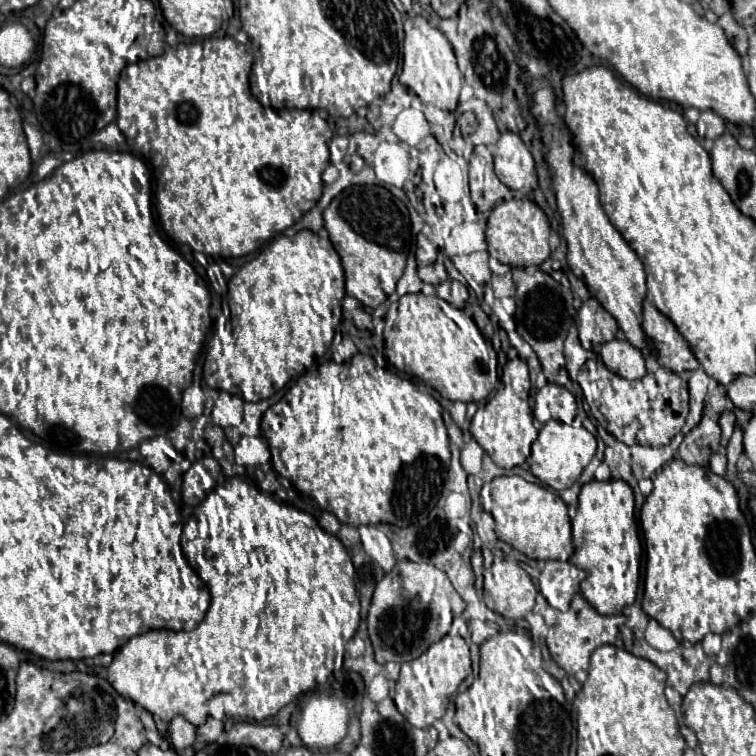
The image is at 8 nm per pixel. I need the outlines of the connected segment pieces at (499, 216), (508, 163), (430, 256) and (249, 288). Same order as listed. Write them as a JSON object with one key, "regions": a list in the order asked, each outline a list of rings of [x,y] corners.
{"regions":[[[[508,199],[498,203],[488,217],[486,225],[488,253],[490,257],[510,267],[542,265],[551,254],[548,245],[550,234],[551,226],[547,216],[532,199]]],[[[502,133],[498,141],[498,157],[494,157],[498,179],[522,195],[530,195],[538,187],[532,153],[514,133]]],[[[420,233],[418,235],[418,247],[416,247],[416,261],[420,265],[430,265],[436,261],[436,255],[438,255],[438,249]]],[[[308,229],[298,231],[294,237],[280,235],[274,239],[256,259],[238,269],[238,273],[228,281],[227,291],[224,305],[230,307],[230,315],[217,318],[214,328],[216,341],[208,341],[203,369],[206,383],[212,389],[224,389],[232,395],[240,395],[244,401],[270,397],[292,379],[306,373],[328,351],[336,327],[342,320],[342,311],[339,310],[346,295],[341,259],[330,239]]]]}

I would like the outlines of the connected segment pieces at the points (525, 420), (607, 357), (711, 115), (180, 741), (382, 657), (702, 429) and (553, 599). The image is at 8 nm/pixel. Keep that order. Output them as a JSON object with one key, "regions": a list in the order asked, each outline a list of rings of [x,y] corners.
{"regions":[[[[520,357],[508,361],[503,368],[499,386],[502,387],[496,391],[496,395],[476,411],[470,425],[470,433],[498,467],[512,469],[516,465],[522,465],[530,457],[530,445],[538,437],[532,409],[528,403],[531,382],[526,361],[522,361]]],[[[612,339],[612,341],[604,343],[600,357],[612,373],[616,373],[624,379],[632,381],[632,379],[640,379],[640,377],[646,375],[642,351],[632,347],[628,341]]],[[[702,111],[700,119],[708,125],[708,129],[706,129],[706,139],[708,141],[718,139],[726,131],[726,121],[718,113],[714,113],[714,111]]],[[[174,717],[168,723],[168,737],[170,743],[176,751],[182,751],[186,747],[190,747],[194,743],[196,737],[196,727],[192,723],[188,723],[184,717]]],[[[408,559],[398,561],[396,567],[376,585],[368,611],[368,635],[376,653],[376,661],[404,663],[420,657],[432,643],[436,643],[436,639],[442,639],[450,631],[452,613],[458,617],[464,607],[466,605],[452,589],[450,579],[436,565],[412,563]]],[[[718,383],[716,389],[708,395],[704,411],[702,411],[702,421],[684,437],[678,455],[684,463],[688,465],[698,465],[698,467],[708,467],[708,459],[714,451],[718,451],[720,439],[722,439],[722,429],[720,429],[720,417],[727,408],[728,387]]],[[[546,561],[538,579],[538,589],[554,609],[568,611],[572,597],[580,589],[582,577],[584,571],[578,571],[566,561]]]]}

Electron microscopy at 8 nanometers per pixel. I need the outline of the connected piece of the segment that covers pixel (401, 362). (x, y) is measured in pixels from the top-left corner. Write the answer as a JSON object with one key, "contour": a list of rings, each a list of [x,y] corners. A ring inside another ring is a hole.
{"contour":[[[402,295],[392,303],[385,315],[384,344],[384,355],[398,372],[422,379],[444,399],[482,401],[499,381],[492,343],[478,331],[470,315],[436,295]]]}

